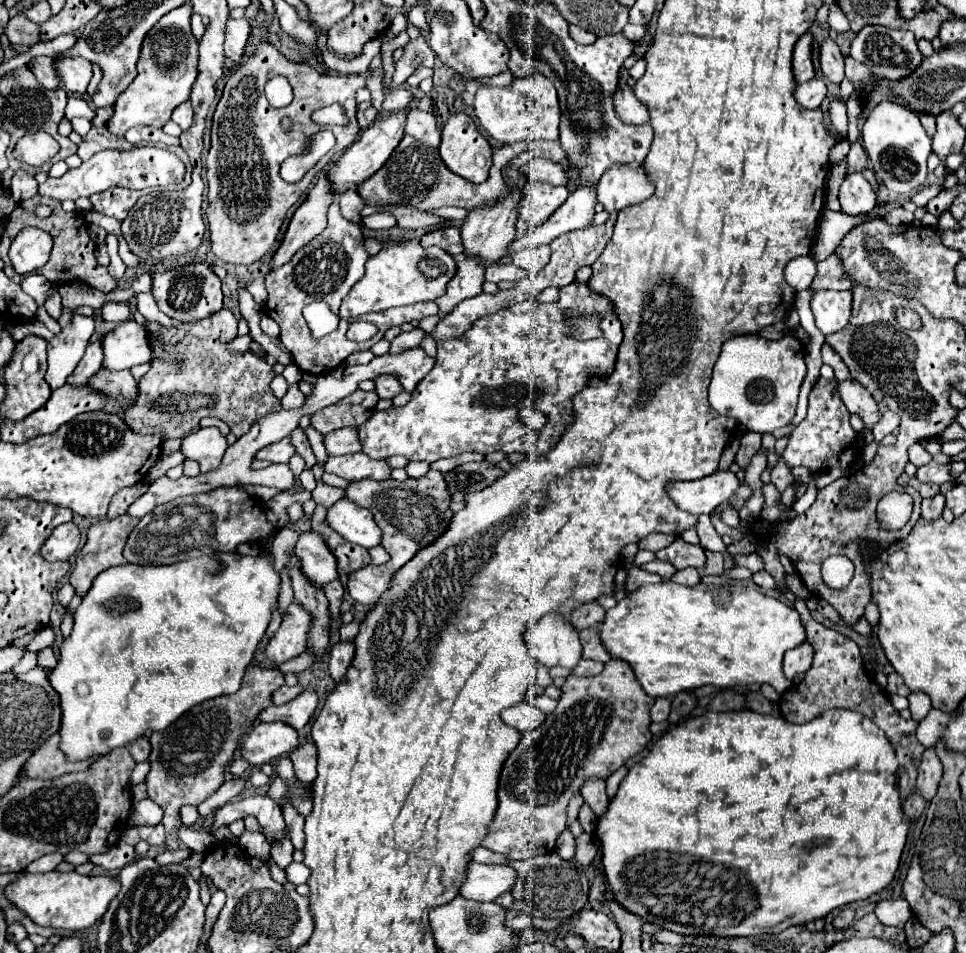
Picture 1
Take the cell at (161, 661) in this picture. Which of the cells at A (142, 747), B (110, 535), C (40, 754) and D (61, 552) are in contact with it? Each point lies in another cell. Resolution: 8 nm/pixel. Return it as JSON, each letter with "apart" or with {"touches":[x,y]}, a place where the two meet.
{"A":{"touches":[136,738]},"B":{"touches":[102,572]},"C":{"touches":[67,757]},"D":"apart"}

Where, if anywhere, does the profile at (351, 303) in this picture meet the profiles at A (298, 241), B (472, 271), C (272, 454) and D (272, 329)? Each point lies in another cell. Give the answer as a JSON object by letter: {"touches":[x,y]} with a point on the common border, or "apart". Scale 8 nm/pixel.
{"A":"apart","B":{"touches":[449,281]},"C":"apart","D":"apart"}

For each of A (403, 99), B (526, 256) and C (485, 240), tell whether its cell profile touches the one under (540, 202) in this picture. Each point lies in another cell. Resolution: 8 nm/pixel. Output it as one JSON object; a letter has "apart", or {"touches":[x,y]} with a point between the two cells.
{"A":"apart","B":"apart","C":{"touches":[516,212]}}

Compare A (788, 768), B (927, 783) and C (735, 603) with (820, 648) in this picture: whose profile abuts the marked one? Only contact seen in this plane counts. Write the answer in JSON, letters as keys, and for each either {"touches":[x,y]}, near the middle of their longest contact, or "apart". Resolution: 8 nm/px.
{"A":{"touches":[872,721]},"B":{"touches":[918,768]},"C":{"touches":[800,621]}}

